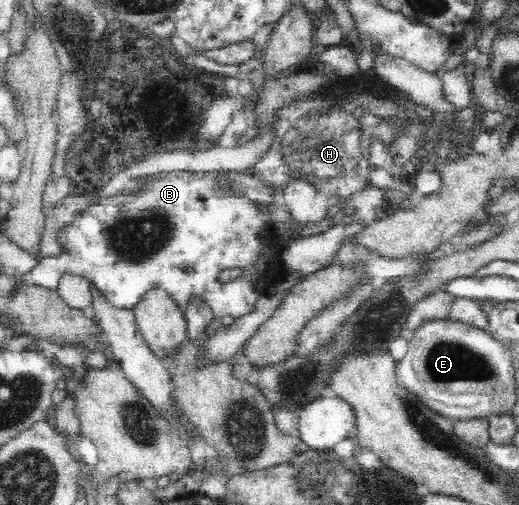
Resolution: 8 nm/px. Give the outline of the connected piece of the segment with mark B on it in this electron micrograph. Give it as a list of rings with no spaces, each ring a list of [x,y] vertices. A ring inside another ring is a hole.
[[[161,171],[133,197],[123,195],[121,191],[113,196],[99,197],[94,204],[81,211],[74,221],[55,235],[56,248],[61,249],[61,253],[57,257],[43,257],[31,271],[22,275],[21,284],[55,290],[60,277],[65,272],[71,272],[87,278],[92,287],[103,292],[111,305],[123,311],[132,310],[145,293],[160,287],[170,294],[181,310],[189,305],[189,299],[200,299],[208,304],[215,318],[226,320],[229,315],[237,318],[255,309],[264,284],[281,277],[281,270],[275,262],[277,253],[270,257],[264,272],[257,272],[253,264],[261,249],[272,243],[266,235],[269,219],[265,206],[259,208],[259,203],[245,194],[229,190],[227,180],[219,176],[219,172]],[[235,267],[242,269],[237,279],[228,283],[219,282],[217,277],[223,269]]]

